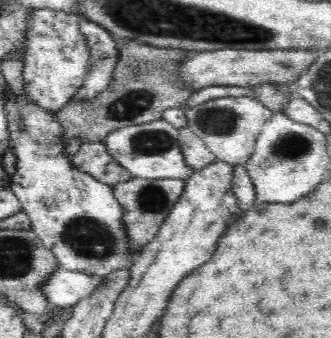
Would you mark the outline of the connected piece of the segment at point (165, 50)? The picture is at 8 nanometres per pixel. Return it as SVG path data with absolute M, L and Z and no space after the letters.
M139 39L119 41L118 61L106 87L88 101L72 99L54 114L54 120L61 125L61 145L68 145L73 138L82 143L102 142L117 127L157 121L168 108L187 108L197 89L185 85L182 66L197 52L183 47L157 47Z

